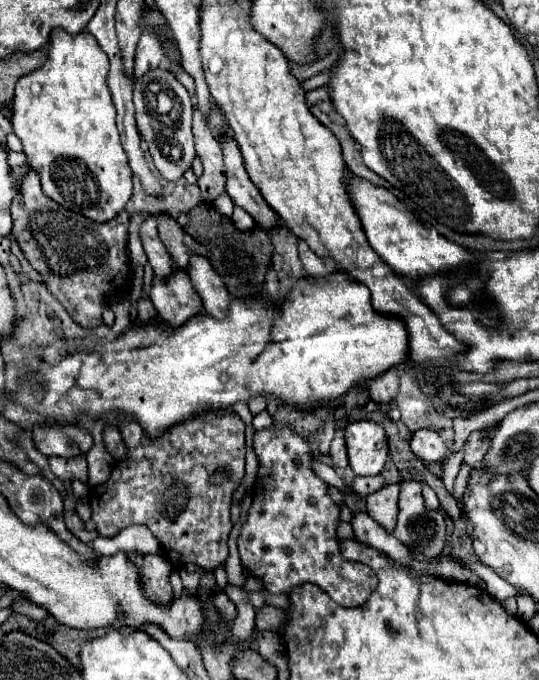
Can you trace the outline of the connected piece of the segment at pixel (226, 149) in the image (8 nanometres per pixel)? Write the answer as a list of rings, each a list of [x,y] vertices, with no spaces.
[[[228,134],[218,136],[222,156],[224,156],[224,168],[226,168],[226,194],[234,200],[236,206],[244,208],[252,218],[258,222],[258,226],[264,226],[264,220],[272,220],[276,216],[272,208],[266,204],[266,200],[260,196],[260,190],[248,180],[248,172],[242,164],[240,150],[236,148],[236,142]]]

